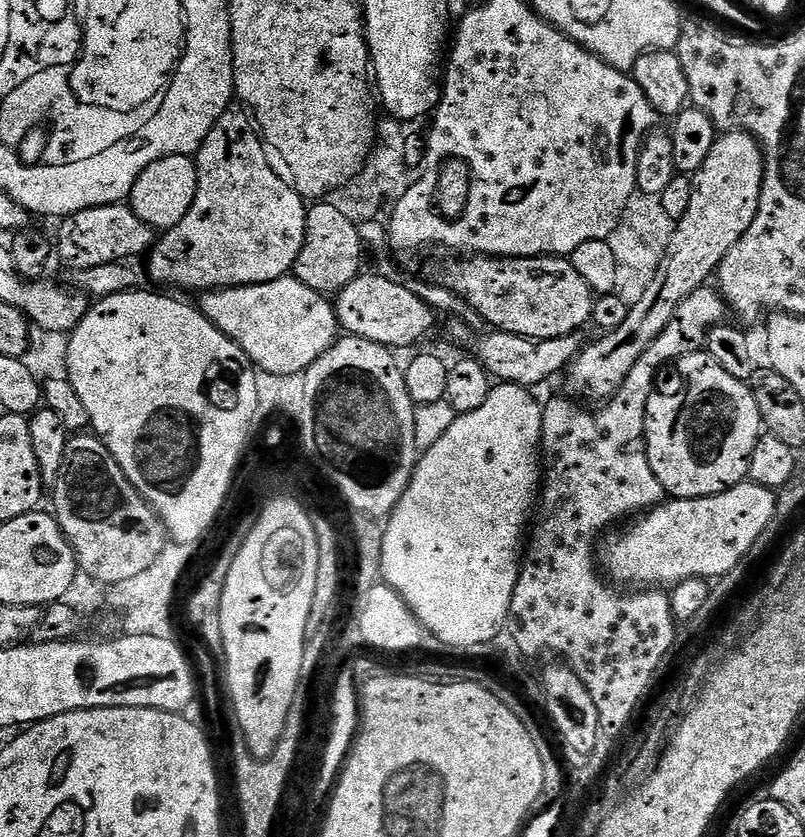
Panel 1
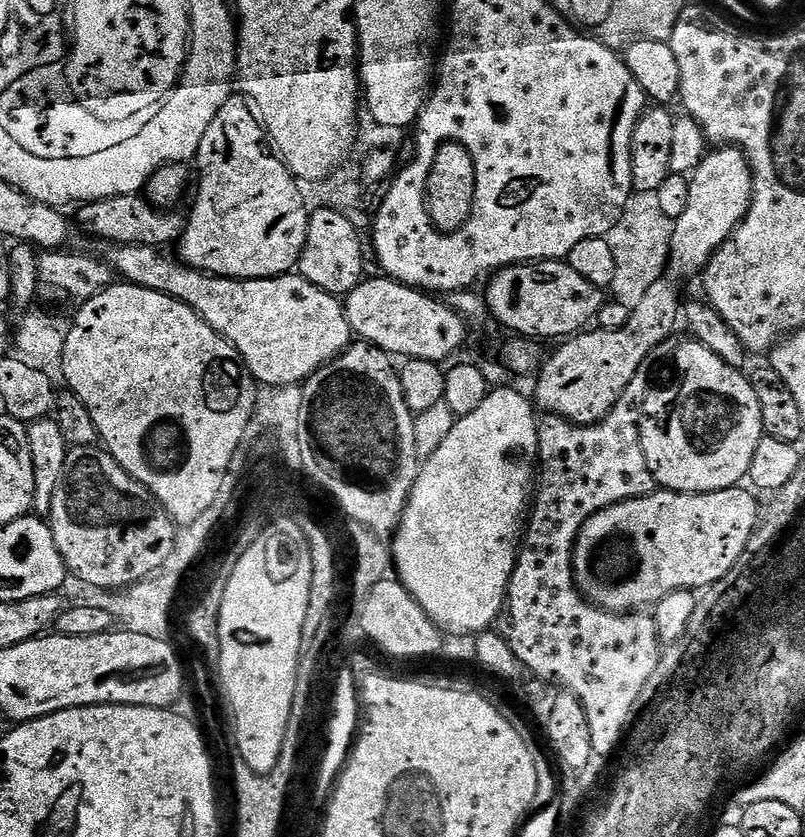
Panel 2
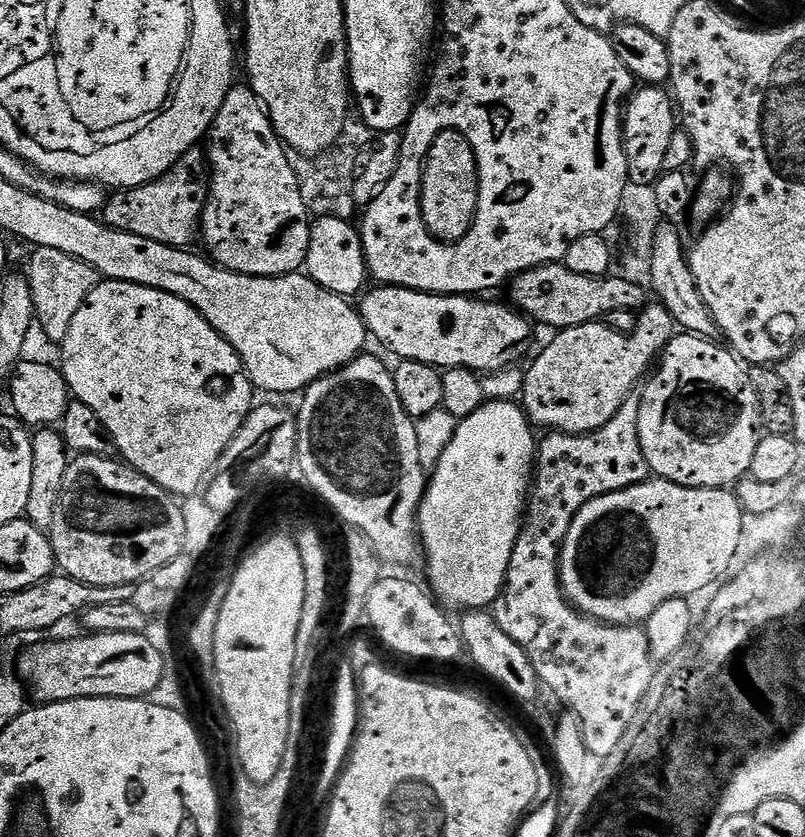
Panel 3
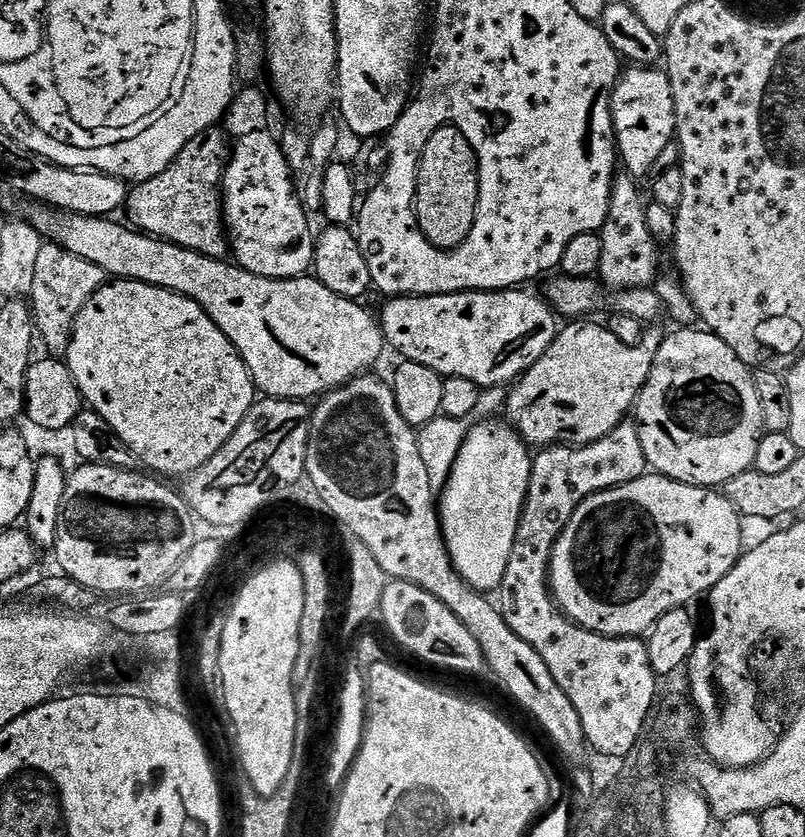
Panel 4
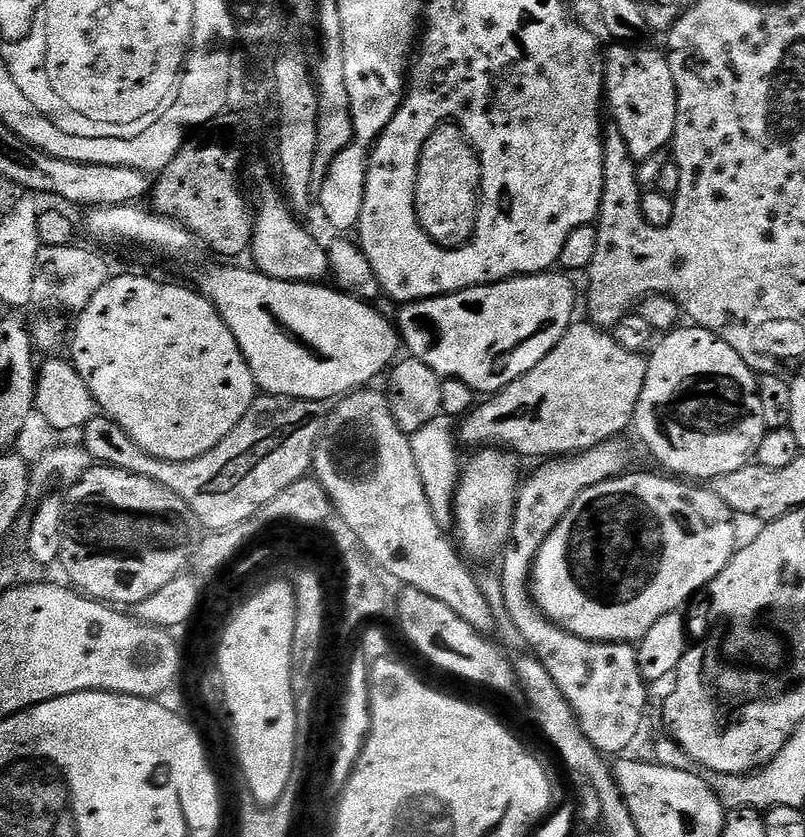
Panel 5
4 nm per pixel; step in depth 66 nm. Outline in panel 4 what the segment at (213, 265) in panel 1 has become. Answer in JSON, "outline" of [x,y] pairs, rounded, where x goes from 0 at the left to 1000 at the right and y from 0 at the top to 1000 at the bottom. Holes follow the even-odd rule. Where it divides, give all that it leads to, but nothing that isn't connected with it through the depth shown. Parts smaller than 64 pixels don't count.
{"outline":[[[303,103],[294,109],[288,116],[288,124],[283,128],[283,137],[276,145],[276,152],[284,164],[291,168],[286,177],[283,189],[283,200],[278,203],[278,222],[276,226],[276,257],[281,269],[282,281],[286,283],[286,301],[291,307],[292,314],[299,320],[304,320],[311,327],[320,327],[330,332],[340,332],[342,335],[363,335],[366,330],[376,330],[388,320],[388,309],[390,308],[390,299],[393,297],[393,288],[390,286],[390,276],[383,269],[385,262],[384,254],[379,252],[378,244],[373,239],[369,216],[365,211],[364,201],[357,196],[355,189],[352,186],[352,179],[348,178],[348,168],[343,162],[338,164],[338,158],[333,154],[333,119],[323,111],[324,106],[318,103]]]}

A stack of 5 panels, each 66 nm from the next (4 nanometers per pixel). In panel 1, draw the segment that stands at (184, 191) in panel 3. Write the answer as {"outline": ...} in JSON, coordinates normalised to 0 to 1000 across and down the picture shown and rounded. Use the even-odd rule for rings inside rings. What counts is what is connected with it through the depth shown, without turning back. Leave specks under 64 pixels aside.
{"outline":[[[158,243],[117,246],[93,253],[73,264],[72,306],[81,311],[91,326],[112,323],[113,319],[132,318],[133,314],[159,313],[163,306],[178,307],[189,300],[196,282],[190,272],[176,265]]]}

